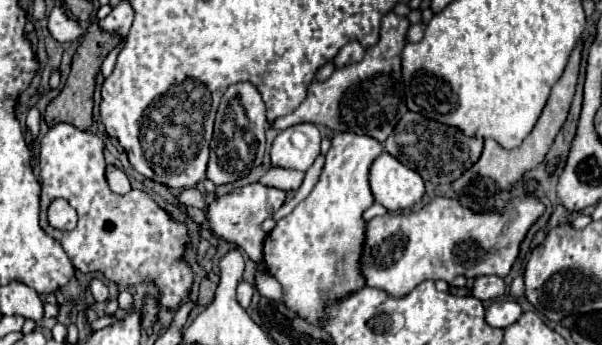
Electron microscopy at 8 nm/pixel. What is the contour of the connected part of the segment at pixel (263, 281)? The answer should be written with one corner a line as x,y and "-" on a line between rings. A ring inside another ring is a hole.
256,269
256,275
254,275
254,287
258,289
258,293
262,297
268,297
268,299
274,299
274,301
280,301
282,299
282,287
280,283
268,275
268,273
262,273
260,269

